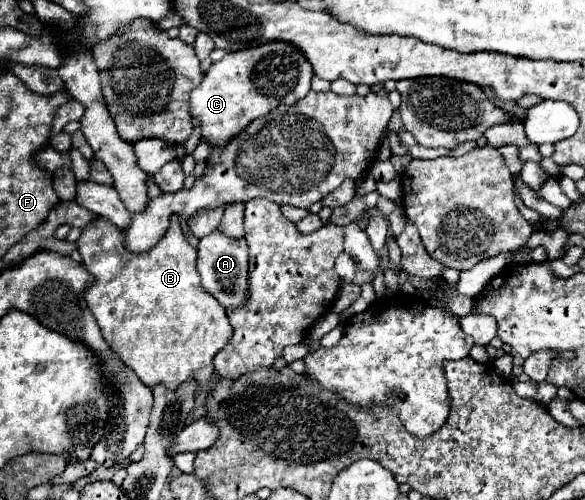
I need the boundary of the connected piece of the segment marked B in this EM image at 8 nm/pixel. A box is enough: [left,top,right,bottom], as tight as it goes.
[78,216,232,390]

